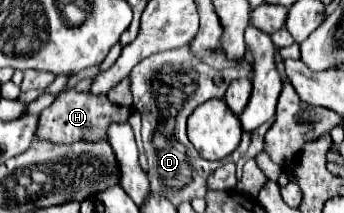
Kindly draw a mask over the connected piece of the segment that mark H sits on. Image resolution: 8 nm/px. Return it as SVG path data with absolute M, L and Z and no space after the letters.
M63 92L55 98L55 102L45 108L39 114L39 126L37 126L37 134L41 138L49 138L55 142L71 142L71 140L95 140L95 138L107 138L105 130L111 122L125 122L131 114L131 108L127 106L117 106L111 104L105 96L91 96L89 92Z

